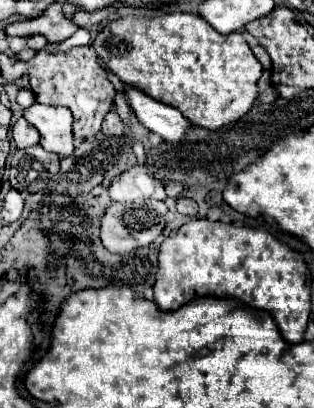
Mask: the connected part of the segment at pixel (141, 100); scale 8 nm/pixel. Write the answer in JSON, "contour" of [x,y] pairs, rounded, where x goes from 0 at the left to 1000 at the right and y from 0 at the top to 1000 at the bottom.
{"contour":[[[401,208],[401,233],[408,233],[408,257],[439,287],[439,297],[465,316],[503,326],[535,350],[573,350],[592,321],[611,311],[605,297],[586,292],[586,282],[567,267],[471,238],[433,213]]]}

